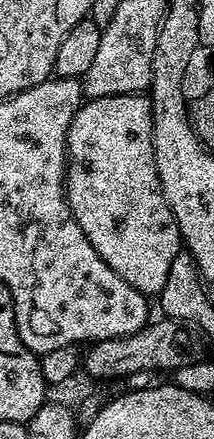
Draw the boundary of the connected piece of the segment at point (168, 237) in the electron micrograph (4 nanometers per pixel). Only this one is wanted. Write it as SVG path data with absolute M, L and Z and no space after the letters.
M145 93L117 94L83 101L74 114L66 137L68 169L66 199L76 216L76 224L96 248L100 260L132 288L147 296L161 295L164 280L172 269L172 260L183 249L182 233L174 219L154 159L154 108Z

